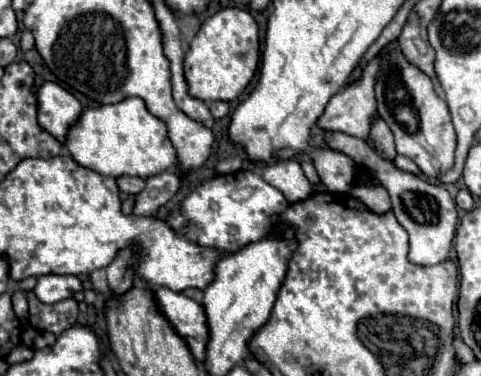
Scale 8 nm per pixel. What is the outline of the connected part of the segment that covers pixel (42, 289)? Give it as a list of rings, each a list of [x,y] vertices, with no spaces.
[[[43,275],[37,279],[33,293],[41,303],[57,303],[69,299],[81,287],[81,281],[73,275]]]

